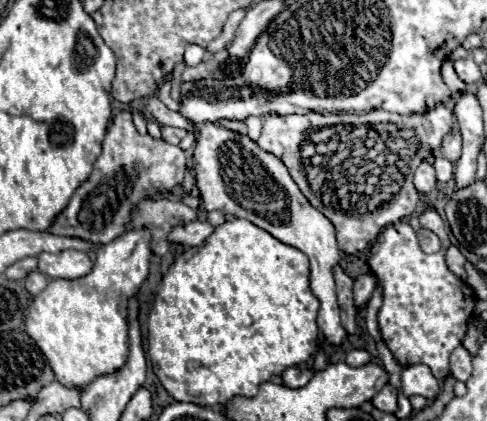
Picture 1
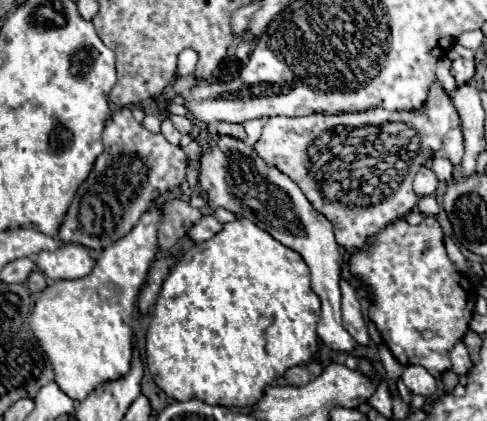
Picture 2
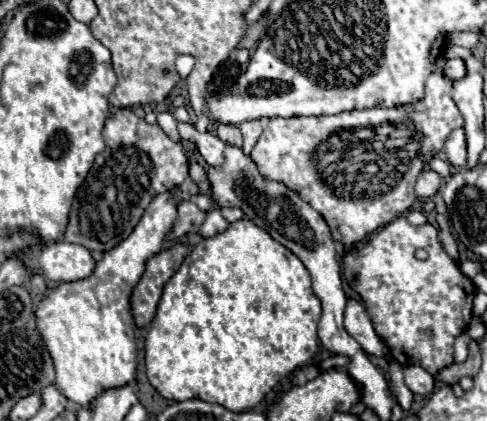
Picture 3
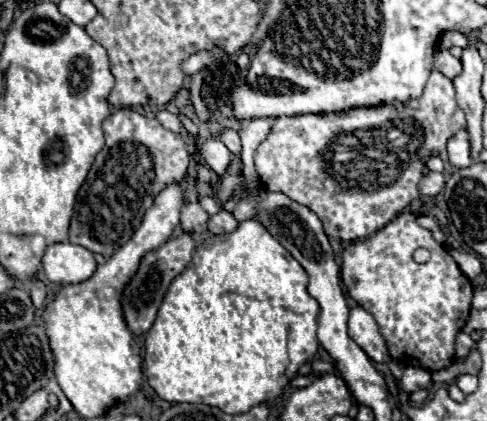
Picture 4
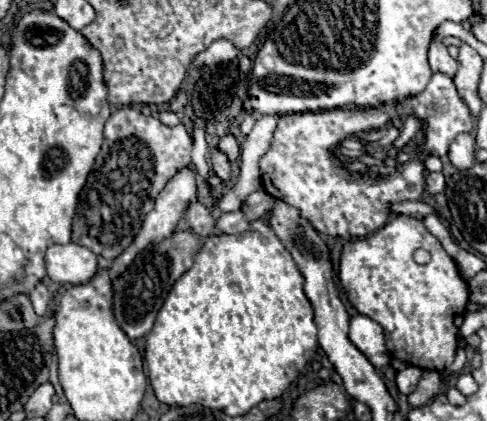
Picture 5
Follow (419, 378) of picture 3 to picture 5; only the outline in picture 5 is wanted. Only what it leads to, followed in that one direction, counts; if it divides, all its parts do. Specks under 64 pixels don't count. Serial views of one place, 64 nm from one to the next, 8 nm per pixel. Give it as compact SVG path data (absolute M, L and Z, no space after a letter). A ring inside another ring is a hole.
M408 366L408 368L404 368L402 372L398 372L398 374L396 374L398 390L400 390L402 394L410 394L410 392L414 392L420 374L422 374L422 370L416 368L416 366Z

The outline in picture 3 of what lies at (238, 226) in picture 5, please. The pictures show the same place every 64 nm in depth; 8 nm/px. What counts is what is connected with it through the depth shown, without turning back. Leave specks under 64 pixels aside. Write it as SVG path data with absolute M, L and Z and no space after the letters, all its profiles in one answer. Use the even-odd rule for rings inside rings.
M214 208L212 212L208 212L204 224L200 226L200 234L206 236L206 238L210 238L210 236L216 236L216 234L224 232L228 226L230 226L230 224L228 224L228 220L222 216L220 208Z

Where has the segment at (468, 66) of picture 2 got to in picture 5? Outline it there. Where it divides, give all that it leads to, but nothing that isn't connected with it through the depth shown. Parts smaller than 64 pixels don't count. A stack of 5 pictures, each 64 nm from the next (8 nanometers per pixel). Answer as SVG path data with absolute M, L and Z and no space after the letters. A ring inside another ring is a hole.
M432 40L430 48L428 48L428 62L432 72L442 72L446 76L454 76L456 74L456 60L448 54L446 46L440 40Z

